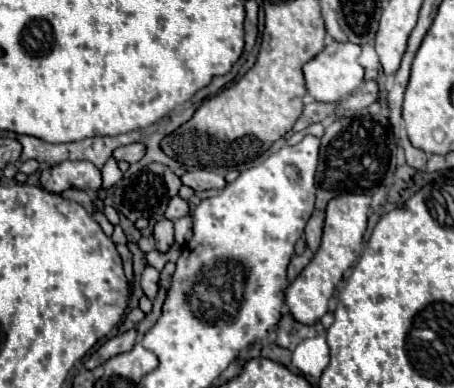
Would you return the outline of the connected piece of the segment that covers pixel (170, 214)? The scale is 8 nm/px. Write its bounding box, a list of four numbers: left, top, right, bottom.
[166,195,190,219]

